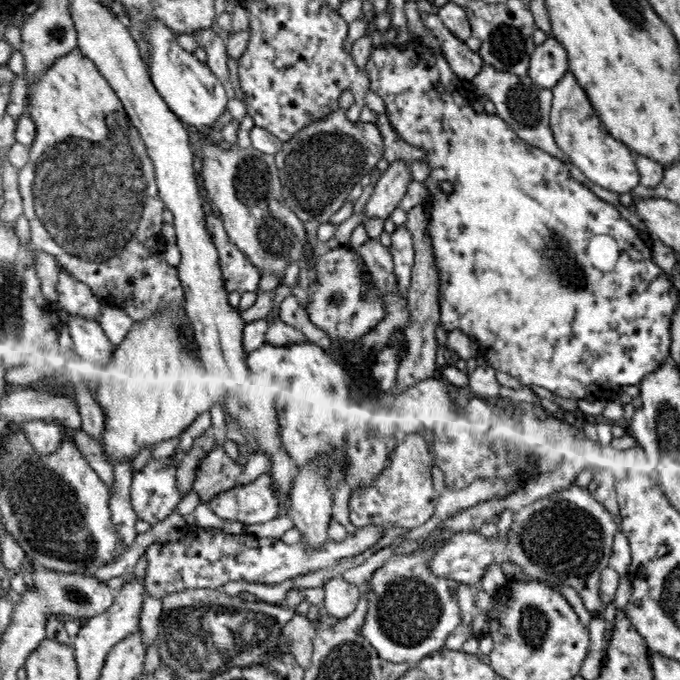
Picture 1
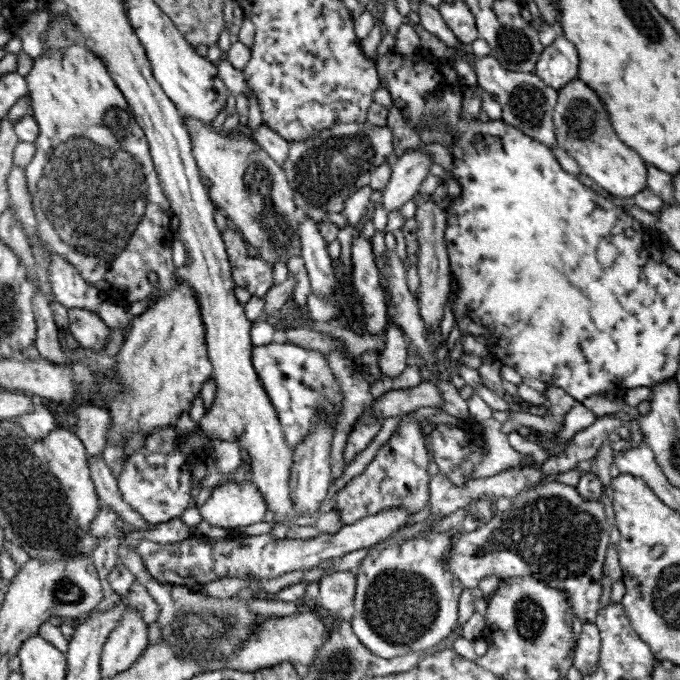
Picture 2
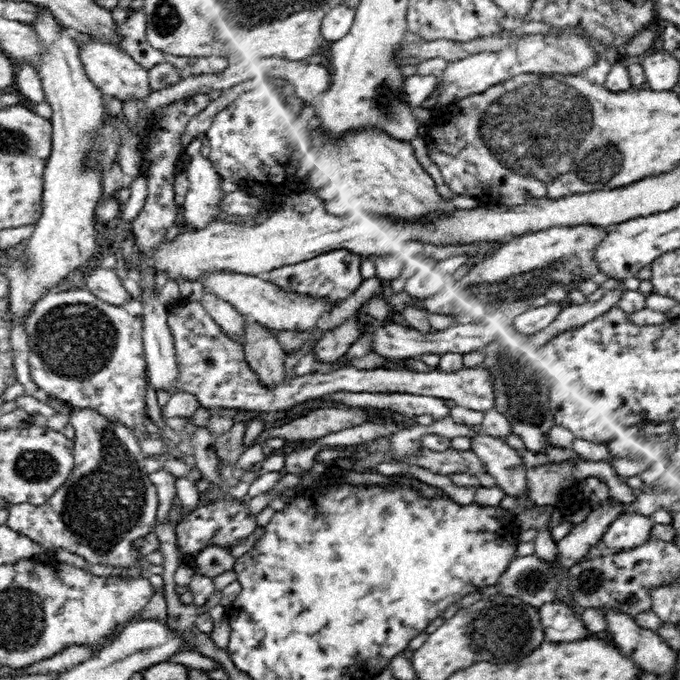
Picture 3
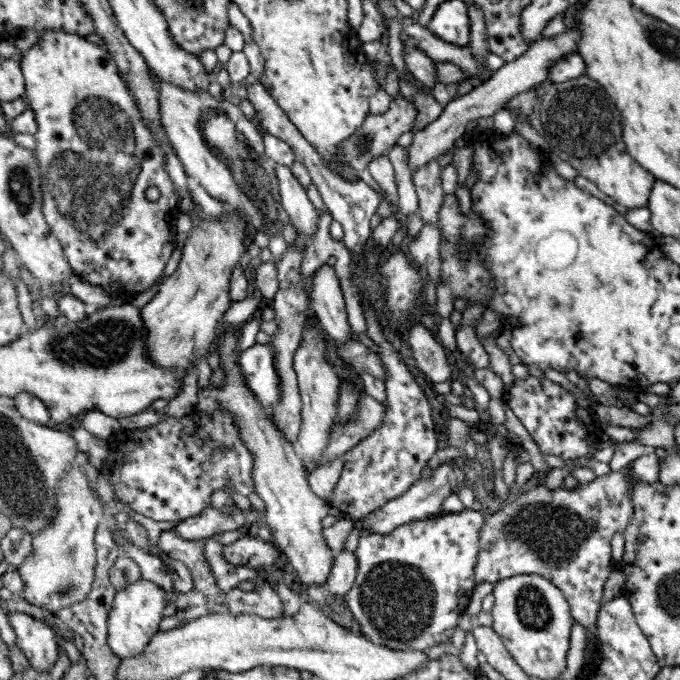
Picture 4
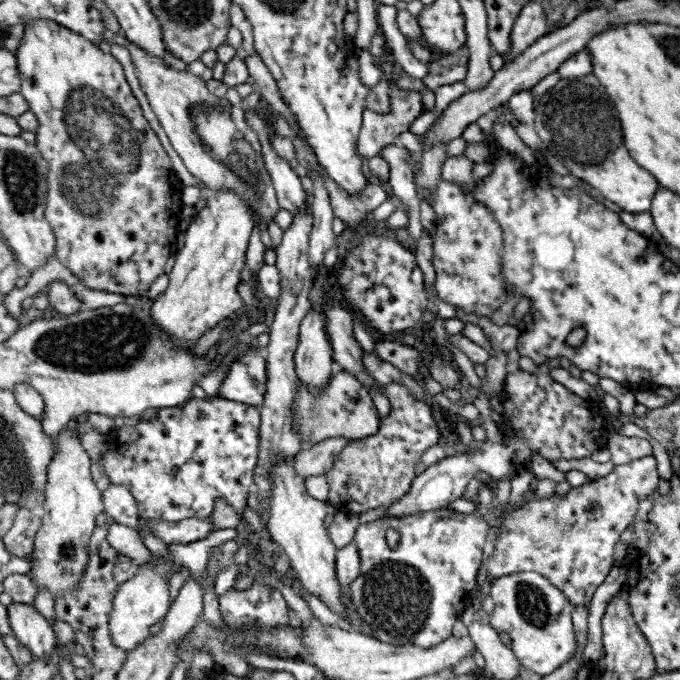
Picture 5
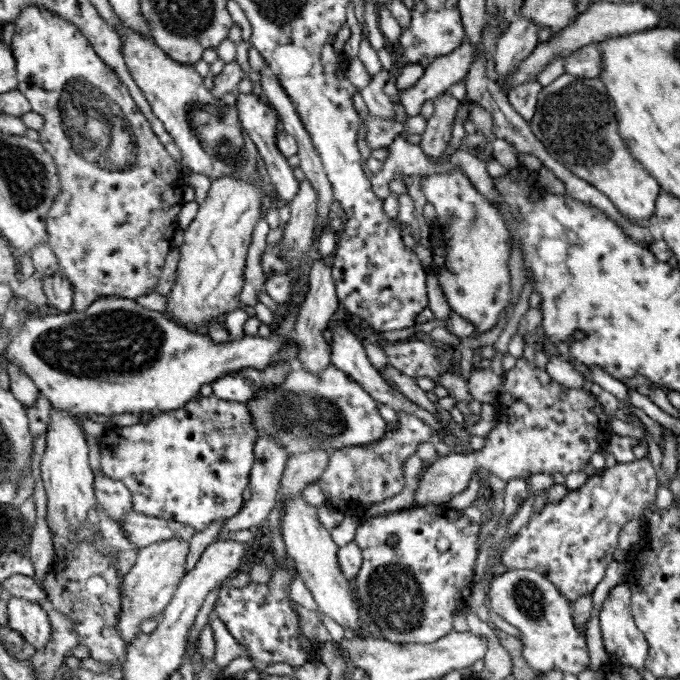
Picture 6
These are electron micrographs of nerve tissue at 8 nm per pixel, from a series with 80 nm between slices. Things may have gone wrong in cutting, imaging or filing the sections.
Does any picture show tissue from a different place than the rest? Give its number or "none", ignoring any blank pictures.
none

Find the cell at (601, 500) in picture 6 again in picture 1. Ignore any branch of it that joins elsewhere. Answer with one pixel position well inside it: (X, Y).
(568, 538)

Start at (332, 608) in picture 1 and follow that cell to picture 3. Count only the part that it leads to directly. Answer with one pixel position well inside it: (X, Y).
(104, 284)

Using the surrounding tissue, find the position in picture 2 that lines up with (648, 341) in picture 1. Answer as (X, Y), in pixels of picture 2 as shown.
(654, 342)

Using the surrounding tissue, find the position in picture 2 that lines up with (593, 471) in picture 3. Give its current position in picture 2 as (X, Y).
(405, 68)

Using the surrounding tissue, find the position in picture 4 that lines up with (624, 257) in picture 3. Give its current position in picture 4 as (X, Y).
(196, 78)

